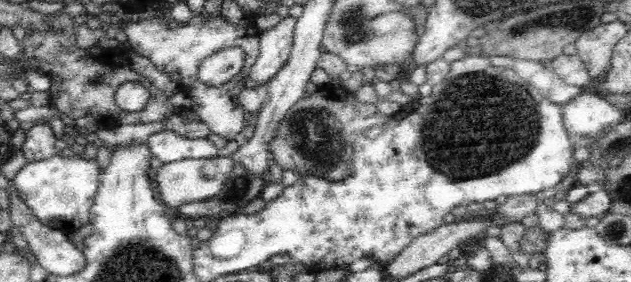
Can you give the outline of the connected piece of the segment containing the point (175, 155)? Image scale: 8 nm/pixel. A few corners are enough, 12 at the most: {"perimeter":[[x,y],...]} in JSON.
{"perimeter":[[174,131],[152,135],[156,159],[214,159],[220,155],[206,137],[186,139]]}

